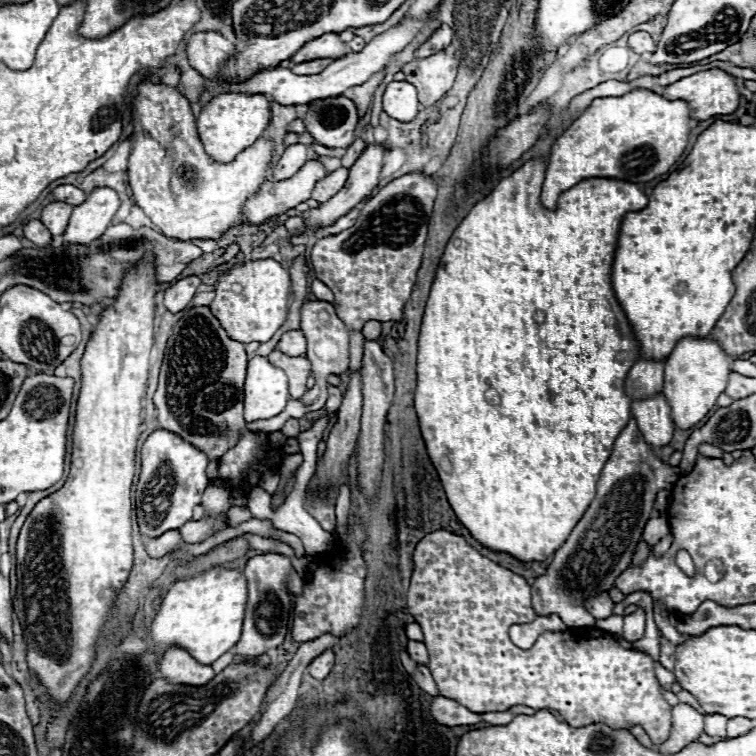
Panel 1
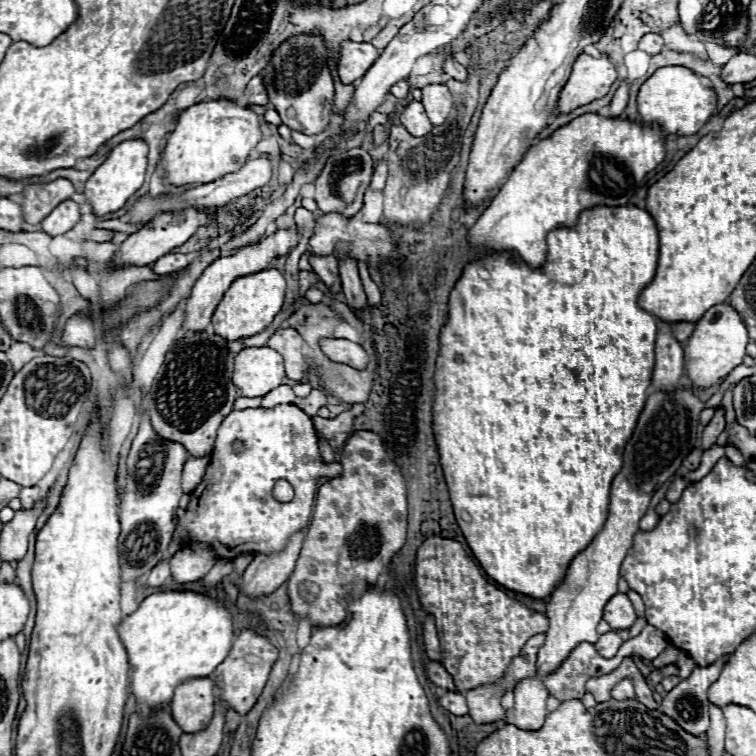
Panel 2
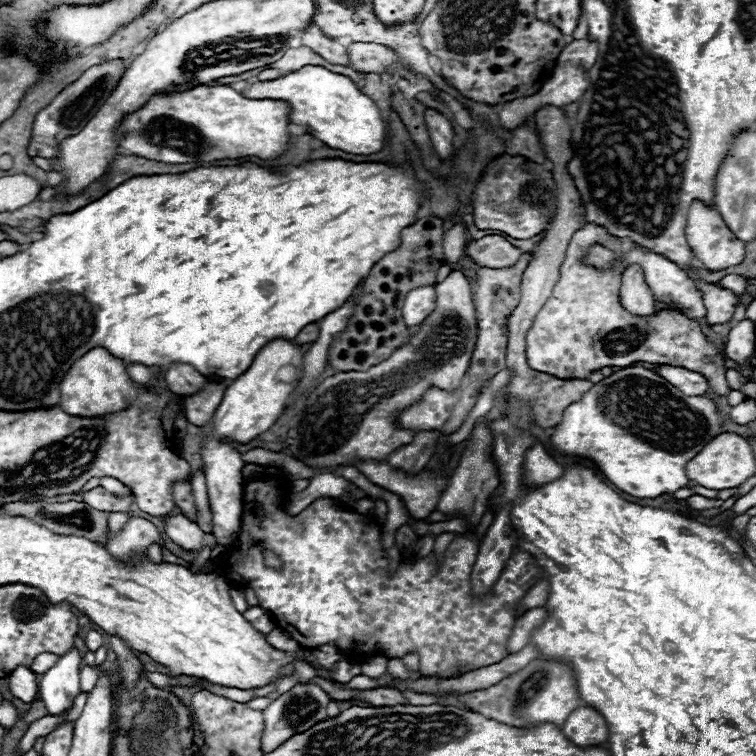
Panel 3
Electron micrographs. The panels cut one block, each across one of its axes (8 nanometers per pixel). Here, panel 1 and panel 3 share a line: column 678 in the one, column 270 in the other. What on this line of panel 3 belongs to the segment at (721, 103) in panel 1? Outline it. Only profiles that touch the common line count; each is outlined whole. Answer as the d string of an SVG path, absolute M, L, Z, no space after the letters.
M304 66L276 80L254 82L250 88L240 90L246 98L284 100L290 106L290 122L304 126L308 134L322 140L330 148L352 154L374 154L382 148L384 122L378 106L364 96L356 84L342 74L334 74L322 66Z

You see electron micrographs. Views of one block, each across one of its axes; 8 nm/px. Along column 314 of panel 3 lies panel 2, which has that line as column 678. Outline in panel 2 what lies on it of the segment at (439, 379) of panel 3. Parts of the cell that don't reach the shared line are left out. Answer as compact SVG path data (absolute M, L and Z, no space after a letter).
M672 388L666 392L656 390L648 396L646 406L638 418L636 430L624 448L624 466L610 488L608 520L604 528L596 534L596 538L570 562L564 584L560 584L558 590L546 602L546 616L550 620L550 628L546 632L546 642L538 652L536 676L528 676L526 680L518 682L518 686L514 688L514 706L506 712L502 724L512 724L522 730L542 728L548 716L548 692L542 680L550 676L550 672L556 672L578 644L594 644L598 640L596 626L602 620L606 602L618 592L620 564L632 548L632 538L638 532L638 522L646 514L654 492L676 474L682 460L694 450L698 418L706 406L708 402L702 402L688 388Z

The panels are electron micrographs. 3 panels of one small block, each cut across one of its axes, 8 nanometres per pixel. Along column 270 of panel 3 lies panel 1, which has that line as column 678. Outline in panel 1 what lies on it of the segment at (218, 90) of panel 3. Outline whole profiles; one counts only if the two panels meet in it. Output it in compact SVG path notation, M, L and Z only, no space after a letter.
M642 88L620 98L596 98L550 148L542 184L542 206L556 210L558 196L586 178L614 178L638 184L668 172L688 144L688 112L684 100L666 100Z

